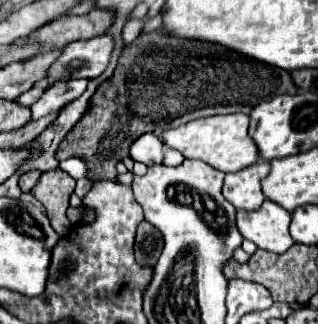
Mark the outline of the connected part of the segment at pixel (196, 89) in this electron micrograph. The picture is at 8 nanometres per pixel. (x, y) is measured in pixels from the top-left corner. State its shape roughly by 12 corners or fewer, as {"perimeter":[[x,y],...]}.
{"perimeter":[[161,28],[123,48],[57,160],[91,184],[145,132],[249,114],[291,72]]}

